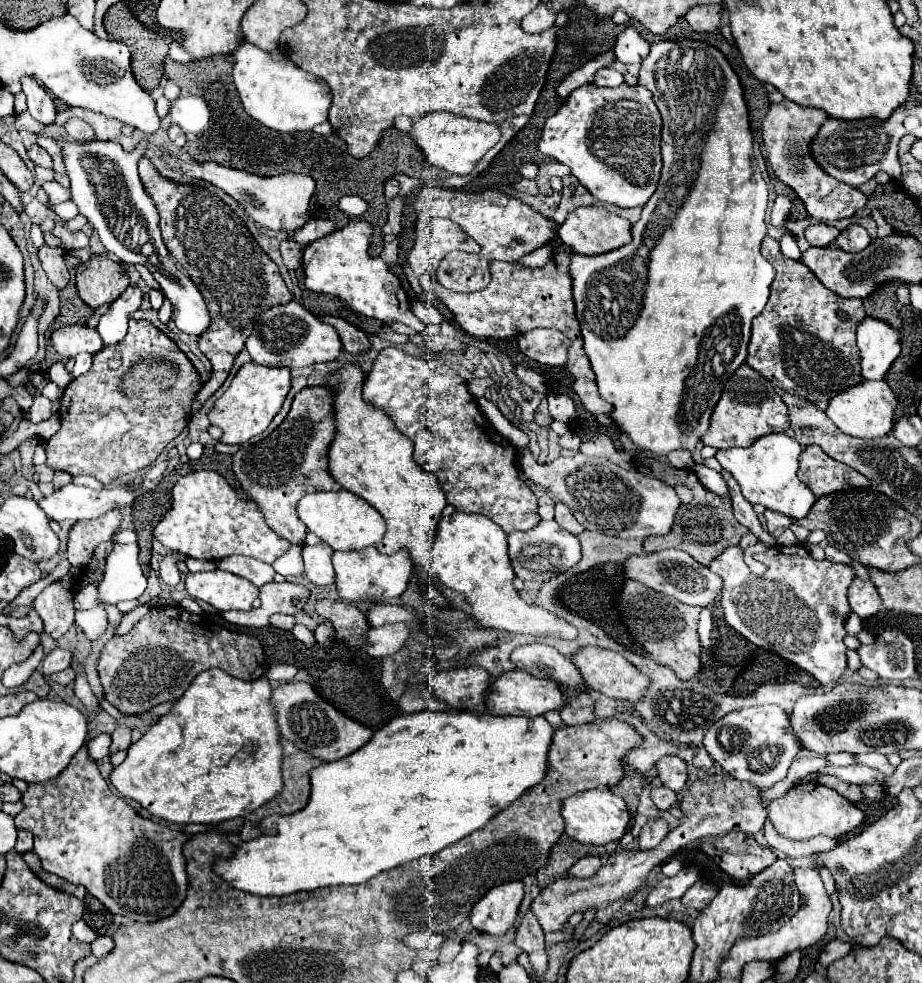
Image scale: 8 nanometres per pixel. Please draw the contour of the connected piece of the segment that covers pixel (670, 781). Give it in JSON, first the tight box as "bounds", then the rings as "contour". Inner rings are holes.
{"bounds":[658,758,688,792],"contour":[[[662,758],[658,760],[658,778],[662,784],[674,792],[680,792],[686,786],[688,774],[686,774],[686,764],[680,758]]]}

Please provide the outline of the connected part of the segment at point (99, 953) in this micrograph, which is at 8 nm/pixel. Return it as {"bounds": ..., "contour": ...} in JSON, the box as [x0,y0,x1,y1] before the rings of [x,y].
{"bounds":[90,936,114,958],"contour":[[[100,936],[100,938],[96,938],[90,946],[92,946],[92,954],[94,954],[96,958],[104,958],[104,956],[108,956],[108,954],[112,952],[114,940],[112,940],[110,936]]]}

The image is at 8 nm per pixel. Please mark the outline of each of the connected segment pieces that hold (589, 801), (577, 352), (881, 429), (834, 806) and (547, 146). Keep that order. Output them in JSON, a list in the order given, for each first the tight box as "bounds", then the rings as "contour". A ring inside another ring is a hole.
[{"bounds":[562,788,630,844],"contour":[[[606,788],[604,790],[588,790],[588,792],[566,798],[562,816],[566,820],[566,834],[570,838],[576,838],[582,844],[616,842],[626,834],[626,828],[630,822],[630,812],[628,812],[626,802]]]},{"bounds":[420,220,608,414],"contour":[[[432,220],[430,222],[430,268],[420,276],[420,282],[424,284],[422,288],[426,292],[434,292],[436,296],[442,298],[442,302],[454,312],[456,322],[476,338],[508,338],[508,336],[518,336],[522,332],[528,332],[532,328],[558,328],[572,338],[572,346],[568,348],[568,364],[566,370],[572,372],[574,380],[574,390],[580,396],[582,404],[586,406],[588,412],[592,414],[608,414],[608,402],[600,398],[598,386],[594,372],[590,368],[590,360],[584,352],[582,346],[582,334],[580,334],[580,324],[576,320],[576,308],[574,308],[574,298],[572,298],[572,278],[570,278],[570,258],[572,258],[572,248],[562,244],[552,258],[542,266],[542,268],[528,268],[520,262],[492,262],[490,272],[492,272],[492,282],[478,292],[472,294],[458,294],[452,290],[446,290],[438,278],[436,278],[436,268],[438,262],[452,252],[454,248],[468,248],[468,242],[474,242],[468,238],[468,234],[452,224],[450,220]]]},{"bounds":[826,380,898,438],"contour":[[[862,380],[856,386],[850,386],[830,398],[826,416],[844,432],[860,438],[880,438],[888,432],[892,432],[894,422],[894,410],[898,406],[896,396],[892,394],[890,386],[884,380]]]},{"bounds":[768,782,864,840],"contour":[[[818,782],[796,784],[782,798],[772,800],[768,810],[770,810],[768,818],[776,828],[776,832],[790,840],[808,840],[820,834],[828,838],[838,838],[840,834],[846,834],[864,822],[864,812],[856,804],[840,796],[836,790],[822,786]]]},{"bounds":[538,82,662,208],"contour":[[[590,82],[576,88],[560,106],[560,110],[546,120],[538,148],[542,154],[552,156],[564,166],[568,166],[570,174],[576,176],[578,182],[596,200],[614,204],[618,208],[636,208],[648,202],[660,178],[662,170],[660,130],[662,130],[662,118],[652,100],[650,90],[646,90],[640,84],[638,86],[620,84],[616,88],[600,88]]]}]

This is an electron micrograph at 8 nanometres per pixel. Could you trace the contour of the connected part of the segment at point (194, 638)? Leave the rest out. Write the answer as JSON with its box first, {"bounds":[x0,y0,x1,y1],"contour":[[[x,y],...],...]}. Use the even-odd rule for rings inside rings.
{"bounds":[98,606,266,716],"contour":[[[180,606],[152,608],[126,636],[112,638],[98,660],[106,700],[128,716],[148,712],[160,702],[178,700],[196,674],[210,668],[220,668],[242,680],[256,680],[266,672],[264,648],[258,638],[226,630],[218,624],[208,624],[202,616],[190,614]],[[158,678],[172,678],[172,684],[160,684]]]}

